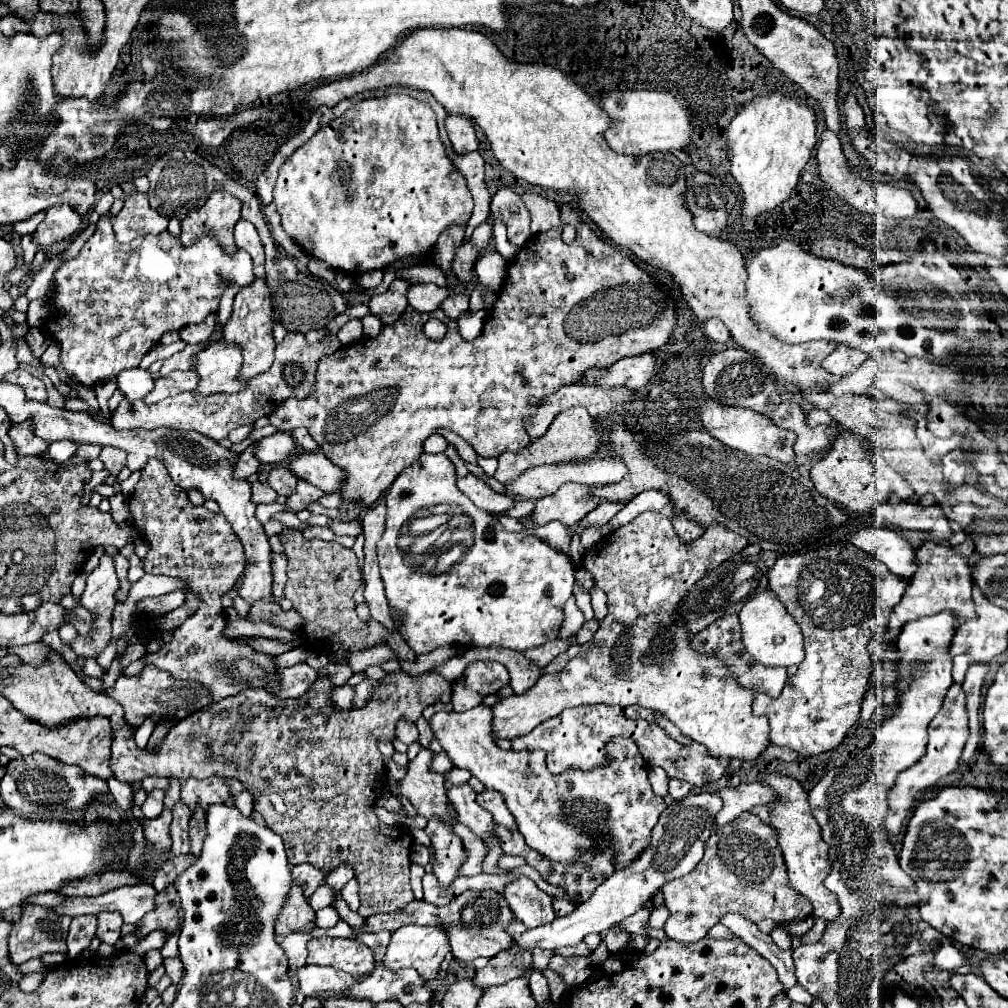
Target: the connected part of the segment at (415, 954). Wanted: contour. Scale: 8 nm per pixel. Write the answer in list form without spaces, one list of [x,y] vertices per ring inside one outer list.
[[[405,925],[393,933],[383,963],[393,971],[413,967],[425,981],[429,981],[437,975],[447,953],[449,937],[441,927]]]

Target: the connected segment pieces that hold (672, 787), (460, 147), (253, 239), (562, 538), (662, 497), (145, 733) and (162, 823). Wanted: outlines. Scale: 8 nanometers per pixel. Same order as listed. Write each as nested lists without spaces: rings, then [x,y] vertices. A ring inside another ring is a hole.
[[[671,779],[671,781],[669,781],[669,795],[671,795],[673,799],[681,799],[681,797],[689,795],[691,789],[693,789],[693,785],[691,785],[691,783],[685,783],[683,779]]]
[[[447,115],[445,127],[447,127],[447,133],[449,133],[449,139],[451,139],[451,145],[453,145],[455,153],[465,155],[465,153],[477,151],[479,143],[477,143],[475,127],[467,117],[463,117],[463,115]]]
[[[245,219],[237,221],[237,225],[235,225],[235,243],[237,243],[237,247],[245,249],[253,257],[255,265],[265,261],[263,243],[261,243],[261,239],[257,235],[257,229],[249,221],[245,221]]]
[[[547,523],[543,527],[535,527],[529,531],[529,535],[535,535],[539,539],[543,539],[545,543],[549,543],[553,549],[561,551],[561,553],[569,553],[571,547],[571,535],[569,535],[569,527],[563,523]]]
[[[643,491],[639,493],[635,499],[631,499],[613,519],[611,523],[605,525],[605,533],[621,527],[621,525],[627,525],[629,521],[633,521],[639,513],[643,511],[663,511],[667,505],[671,503],[671,497],[667,491]]]
[[[148,718],[143,725],[139,725],[135,733],[135,741],[140,749],[144,749],[147,746],[148,740],[155,729],[157,722],[151,718]]]
[[[163,809],[163,813],[155,819],[147,819],[145,839],[149,839],[153,849],[157,849],[157,851],[169,851],[171,849],[169,825],[171,825],[171,811],[169,809]]]

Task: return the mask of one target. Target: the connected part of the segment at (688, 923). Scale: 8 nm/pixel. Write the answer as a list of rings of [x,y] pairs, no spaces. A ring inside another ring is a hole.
[[[753,813],[741,815],[741,819],[735,819],[727,827],[715,825],[709,841],[705,843],[705,855],[703,855],[701,863],[689,875],[665,883],[665,887],[661,887],[661,891],[663,891],[665,907],[671,913],[663,929],[665,929],[669,939],[683,941],[683,943],[701,941],[705,937],[705,933],[725,913],[741,913],[743,917],[747,917],[753,923],[759,923],[763,919],[771,919],[777,925],[787,925],[795,919],[811,917],[811,911],[813,911],[813,907],[809,907],[809,901],[803,895],[797,895],[797,891],[793,891],[789,887],[785,861],[783,861],[781,847],[777,841],[777,831],[773,827],[765,825]]]

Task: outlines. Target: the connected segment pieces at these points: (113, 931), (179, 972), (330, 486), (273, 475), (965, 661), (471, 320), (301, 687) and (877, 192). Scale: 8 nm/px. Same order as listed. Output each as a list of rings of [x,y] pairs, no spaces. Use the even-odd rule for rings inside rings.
[[[105,911],[105,913],[99,913],[97,915],[99,919],[99,927],[97,927],[97,937],[109,945],[115,945],[121,937],[119,929],[123,925],[123,919],[117,911]]]
[[[167,957],[163,965],[165,965],[165,971],[171,977],[171,981],[177,985],[181,981],[181,977],[183,977],[183,963],[181,963],[181,959],[179,957]]]
[[[321,451],[297,453],[291,457],[289,469],[299,477],[321,489],[323,493],[339,493],[345,485],[345,471],[333,465]]]
[[[275,467],[269,471],[269,485],[279,493],[279,495],[291,495],[293,487],[297,485],[297,477],[287,471],[287,467]]]
[[[969,655],[953,657],[953,679],[955,679],[955,683],[963,683],[967,667],[969,667]]]
[[[480,310],[475,314],[463,314],[458,319],[458,330],[466,341],[472,341],[478,337],[485,323],[485,310]]]
[[[301,663],[295,667],[285,667],[279,675],[283,681],[283,687],[277,697],[281,697],[281,699],[305,695],[305,691],[309,691],[309,687],[313,687],[313,683],[319,677],[319,673],[313,667],[309,667],[307,663]]]
[[[823,131],[819,147],[817,147],[817,165],[819,165],[819,175],[821,179],[827,183],[827,187],[831,187],[835,193],[839,193],[839,197],[843,197],[853,209],[869,213],[869,215],[887,215],[887,217],[911,217],[917,213],[917,201],[913,199],[909,189],[897,187],[897,185],[889,185],[889,183],[873,183],[865,177],[861,177],[859,173],[851,171],[845,155],[841,151],[841,143],[839,137],[833,131]]]

